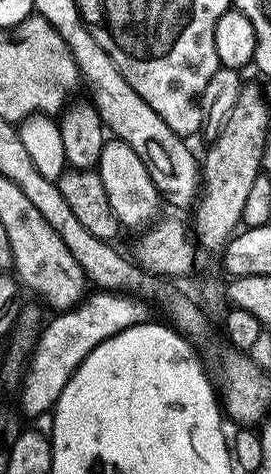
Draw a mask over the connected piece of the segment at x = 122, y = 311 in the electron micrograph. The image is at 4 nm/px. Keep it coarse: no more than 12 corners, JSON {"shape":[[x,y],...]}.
{"shape":[[92,294],[55,313],[28,356],[23,415],[49,415],[92,348],[147,321],[145,301]]}

